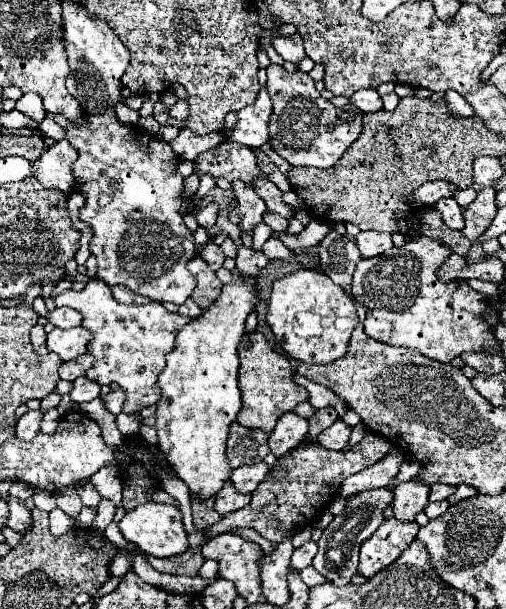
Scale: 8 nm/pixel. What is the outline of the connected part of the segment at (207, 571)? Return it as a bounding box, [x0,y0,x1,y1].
[199,559,218,583]

